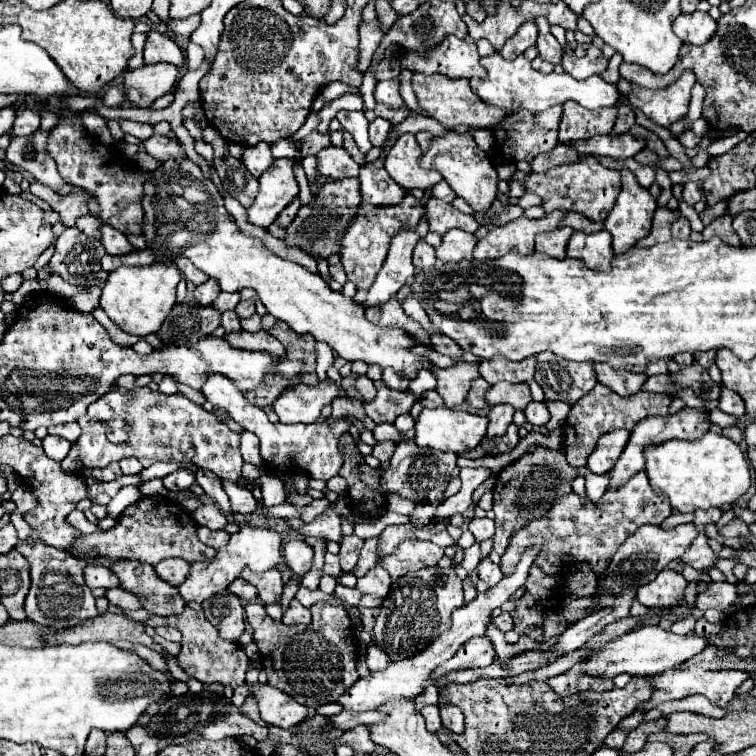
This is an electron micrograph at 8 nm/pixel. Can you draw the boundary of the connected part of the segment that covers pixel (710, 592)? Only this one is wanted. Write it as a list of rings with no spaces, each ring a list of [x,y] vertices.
[[[726,581],[724,583],[710,583],[708,589],[696,597],[694,607],[702,609],[702,611],[706,611],[710,607],[726,611],[736,601],[736,597],[738,597],[736,585],[730,585]]]

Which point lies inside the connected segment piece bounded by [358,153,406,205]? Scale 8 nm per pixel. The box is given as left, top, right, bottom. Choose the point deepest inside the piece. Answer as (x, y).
(377, 188)

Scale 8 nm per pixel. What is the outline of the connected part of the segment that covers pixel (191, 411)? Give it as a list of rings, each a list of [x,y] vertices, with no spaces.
[[[112,387],[112,393],[90,405],[78,423],[82,435],[74,445],[86,467],[106,467],[124,457],[136,457],[142,467],[150,467],[156,461],[194,459],[196,467],[212,471],[218,479],[238,481],[244,465],[240,455],[240,435],[230,431],[214,413],[204,411],[182,393],[164,395],[162,391],[150,391],[148,387],[134,387],[132,391]]]

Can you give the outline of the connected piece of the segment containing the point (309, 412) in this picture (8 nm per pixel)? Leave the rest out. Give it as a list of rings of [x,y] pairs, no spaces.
[[[296,383],[288,387],[274,403],[272,409],[282,423],[314,423],[320,417],[324,405],[332,403],[332,399],[340,393],[342,387],[334,383],[318,383],[308,387],[304,383]]]

